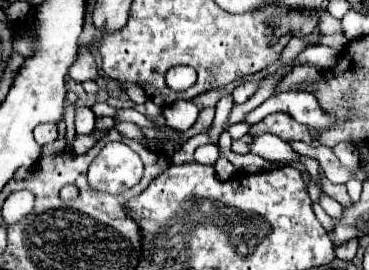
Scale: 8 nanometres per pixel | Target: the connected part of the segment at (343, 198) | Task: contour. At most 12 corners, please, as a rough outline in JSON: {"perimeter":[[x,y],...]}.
{"perimeter":[[319,167],[323,190],[344,208],[353,204],[345,184],[332,184]]}

